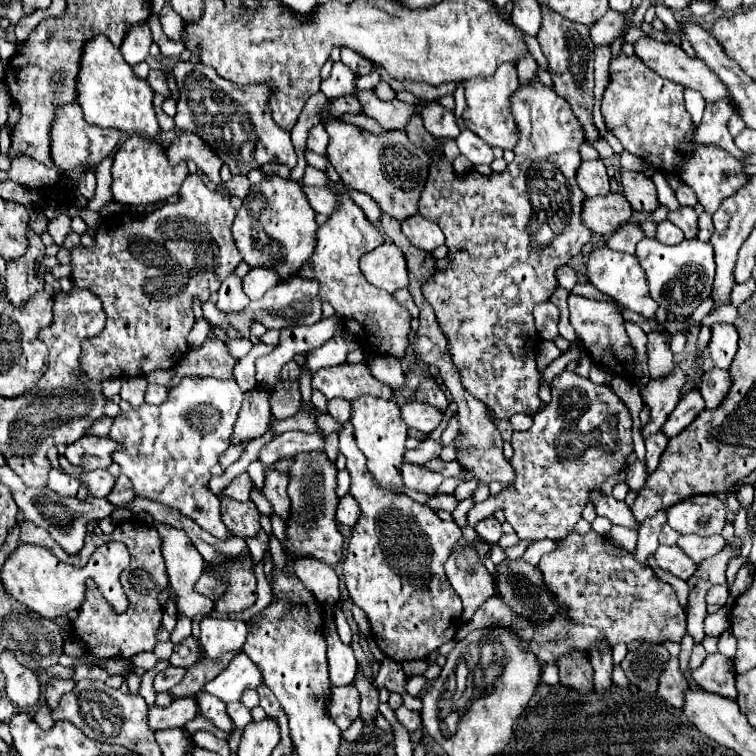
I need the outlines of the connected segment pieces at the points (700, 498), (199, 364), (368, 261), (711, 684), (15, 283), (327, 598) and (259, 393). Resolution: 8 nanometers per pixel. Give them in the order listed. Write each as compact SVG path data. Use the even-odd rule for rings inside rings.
M696 495L672 505L666 515L668 525L682 535L694 533L700 537L710 537L724 529L726 505L716 495Z
M206 339L198 351L188 351L184 359L176 365L178 377L188 375L212 375L212 377L232 377L232 367L238 359L228 353L228 347L220 339Z
M394 243L376 247L360 261L364 277L378 289L394 293L396 289L408 287L408 267L404 253Z
M714 653L708 655L696 671L692 671L692 679L696 685L704 691L736 699L736 675L734 675L734 665L728 657Z
M32 229L28 231L28 241L30 247L24 259L16 259L6 265L8 301L16 307L24 305L30 295L36 295L36 291L44 289L44 243L40 241L40 235L36 235Z
M302 557L294 565L294 573L316 595L316 599L324 605L324 611L330 609L338 601L338 597L340 597L338 575L330 565L316 561L316 559Z
M256 385L254 389L244 393L242 411L234 425L232 443L260 437L270 423L270 397L272 391L264 385Z

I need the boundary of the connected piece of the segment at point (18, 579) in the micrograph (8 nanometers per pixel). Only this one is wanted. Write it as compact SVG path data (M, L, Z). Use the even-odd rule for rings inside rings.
M20 543L4 563L2 583L4 583L4 589L14 599L18 599L20 603L24 603L32 611L48 619L58 619L70 611L80 609L86 599L86 579L82 569L62 563L46 547L28 545L28 543Z

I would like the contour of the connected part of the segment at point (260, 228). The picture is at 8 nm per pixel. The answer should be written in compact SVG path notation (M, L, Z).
M266 173L258 187L246 195L232 225L232 237L244 261L250 267L274 267L280 277L298 275L302 263L312 255L316 245L316 211L308 207L302 185L294 179L282 179L276 173Z

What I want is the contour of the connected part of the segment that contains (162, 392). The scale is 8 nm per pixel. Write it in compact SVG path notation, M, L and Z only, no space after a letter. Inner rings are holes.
M148 385L146 389L146 403L148 405L160 405L166 401L168 389L164 385Z

